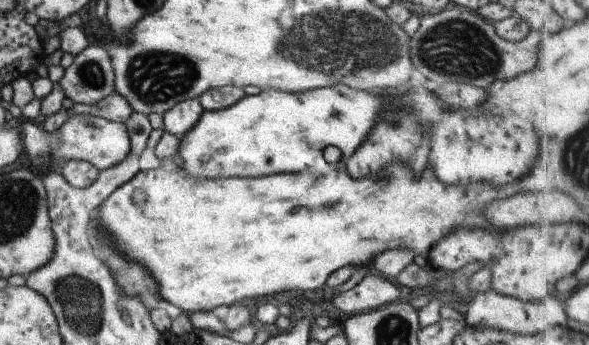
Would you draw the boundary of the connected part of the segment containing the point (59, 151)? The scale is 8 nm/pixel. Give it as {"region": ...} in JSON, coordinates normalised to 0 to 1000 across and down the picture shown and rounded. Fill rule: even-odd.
{"region":[[[154,333],[117,339],[90,383],[76,383],[68,351],[36,342],[31,362],[39,391],[44,458],[51,472],[73,475],[73,493],[98,493],[112,464],[148,467],[166,496],[204,472],[221,443],[221,406],[211,357],[194,357]]]}

